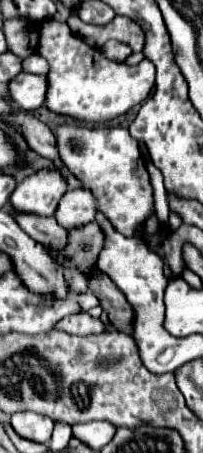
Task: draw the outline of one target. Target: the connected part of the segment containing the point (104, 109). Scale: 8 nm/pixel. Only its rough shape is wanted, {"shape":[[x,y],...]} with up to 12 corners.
{"shape":[[40,29],[46,107],[104,123],[142,103],[154,65],[130,67],[70,33]]}

